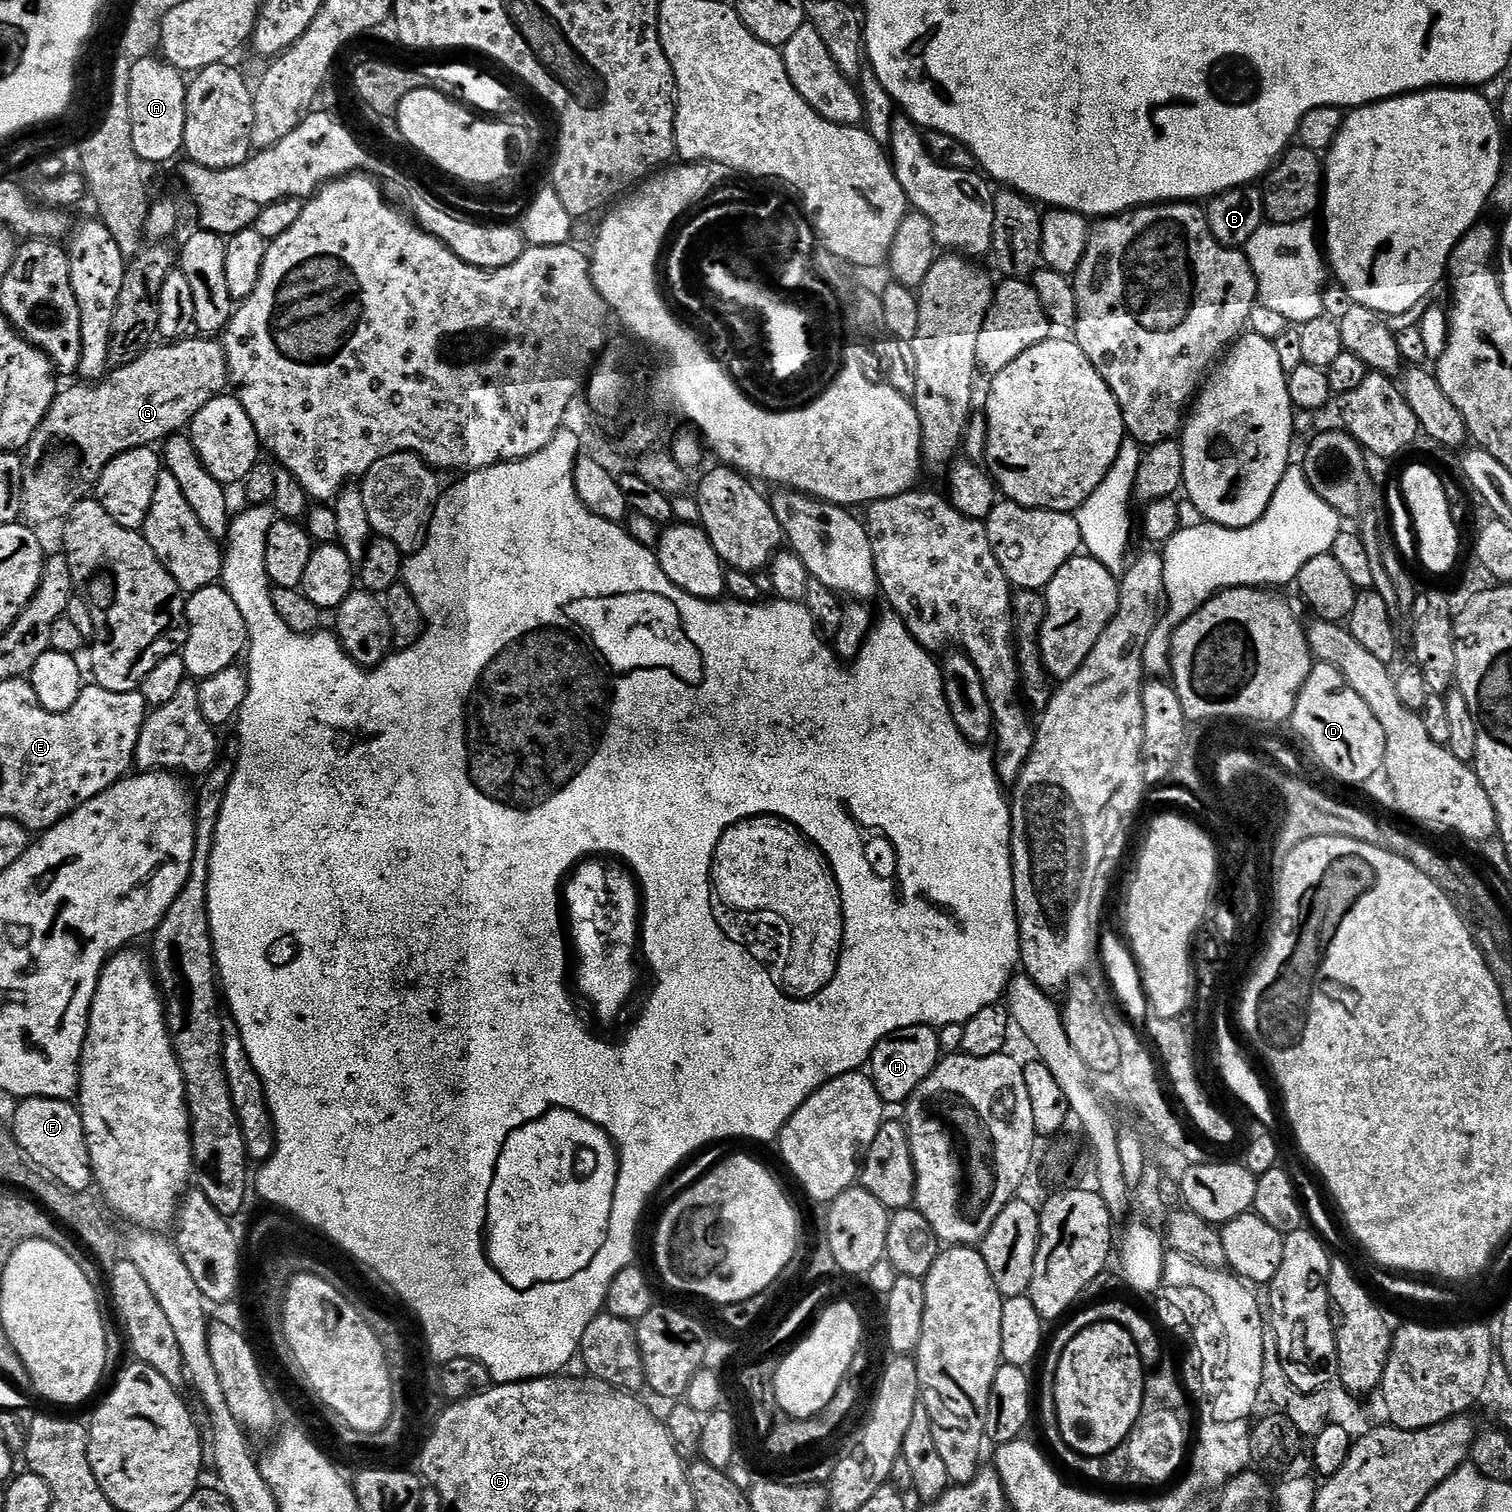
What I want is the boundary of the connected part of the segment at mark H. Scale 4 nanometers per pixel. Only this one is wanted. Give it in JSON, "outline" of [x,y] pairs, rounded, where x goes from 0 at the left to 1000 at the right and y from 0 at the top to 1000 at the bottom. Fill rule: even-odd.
{"outline":[[[614,677],[599,679],[579,690],[575,702],[575,711],[585,731],[597,731],[610,718],[611,714],[623,700],[622,683]]]}

